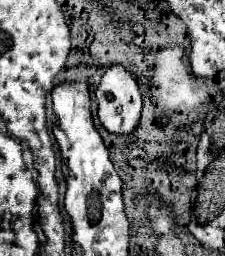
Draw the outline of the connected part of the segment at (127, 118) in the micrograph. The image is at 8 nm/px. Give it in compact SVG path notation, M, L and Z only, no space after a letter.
M110 65L96 89L98 119L114 133L132 133L142 111L142 95L130 71Z

